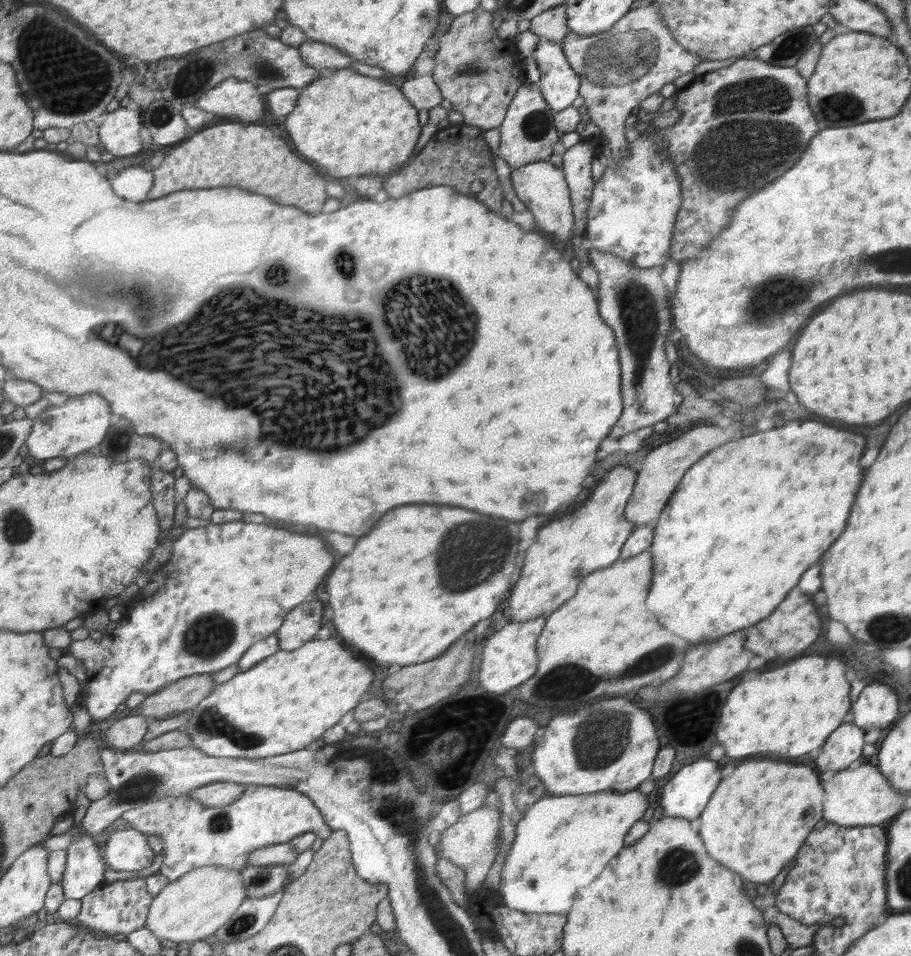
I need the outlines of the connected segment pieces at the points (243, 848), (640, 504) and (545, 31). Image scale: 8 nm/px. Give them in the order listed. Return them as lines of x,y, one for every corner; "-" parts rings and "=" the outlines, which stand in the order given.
275,784
247,785
240,798
228,806
206,806
191,793
168,796
128,811
124,814
123,825
162,838
163,866
170,866
170,872
165,875
170,882
180,881
194,870
211,866
242,872
256,850
288,843
307,832
315,832
326,840
332,832
313,799
299,790
=
700,426
699,428
692,428
688,430
686,434
682,434
660,446
660,448
654,448
648,458
646,458
646,464
638,472
638,480
635,484
634,495
631,497
631,501
628,502
626,508
626,515
636,526
645,525
649,522
657,520
661,515
668,503
669,498
674,494
676,487
684,473
695,464
696,461
702,460
708,453
718,449
719,446
726,445
734,439
734,426
724,430
720,426
=
562,4
535,17
529,30
541,40
562,41
570,32
567,25
567,5

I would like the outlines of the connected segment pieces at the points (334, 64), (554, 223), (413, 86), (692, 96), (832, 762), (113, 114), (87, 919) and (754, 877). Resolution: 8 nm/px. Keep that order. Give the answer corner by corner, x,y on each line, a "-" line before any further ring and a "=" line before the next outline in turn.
308,40
298,48
301,59
316,70
330,72
348,68
355,58
326,43
=
548,160
531,162
530,165
512,170
511,179
516,196
533,214
538,230
546,234
552,234
556,241
570,240
574,235
572,230
575,225
575,218
563,170
552,165
=
414,75
409,80
396,84
418,110
430,110
444,99
438,85
430,76
=
739,57
728,67
698,75
676,93
674,109
681,112
680,120
672,126
652,129
655,136
665,138
671,162
682,181
683,202
675,222
670,246
670,260
679,267
684,261
698,256
722,230
730,224
734,206
748,194
780,178
790,170
802,152
818,134
816,118
806,100
806,80
795,66
779,67
759,58
=
854,722
840,725
822,746
821,753
816,758
818,769
824,773
827,770
838,772
848,768
862,756
864,741
863,727
856,726
=
127,107
117,108
104,115
100,134
101,142
106,150
118,156
134,156
142,152
143,115
141,110
131,110
=
145,878
104,884
94,893
90,893
86,898
83,898
83,910
78,917
79,925
97,934
108,933
114,935
122,933
126,936
146,928
154,900
154,897
148,893
146,888
=
754,760
740,764
728,778
724,778
714,790
708,806
700,816
700,834
708,842
708,854
718,862
724,862
729,870
740,874
754,884
772,884
774,876
796,856
798,848
804,846
806,836
822,820
824,793
816,772
810,766
774,762
774,760

